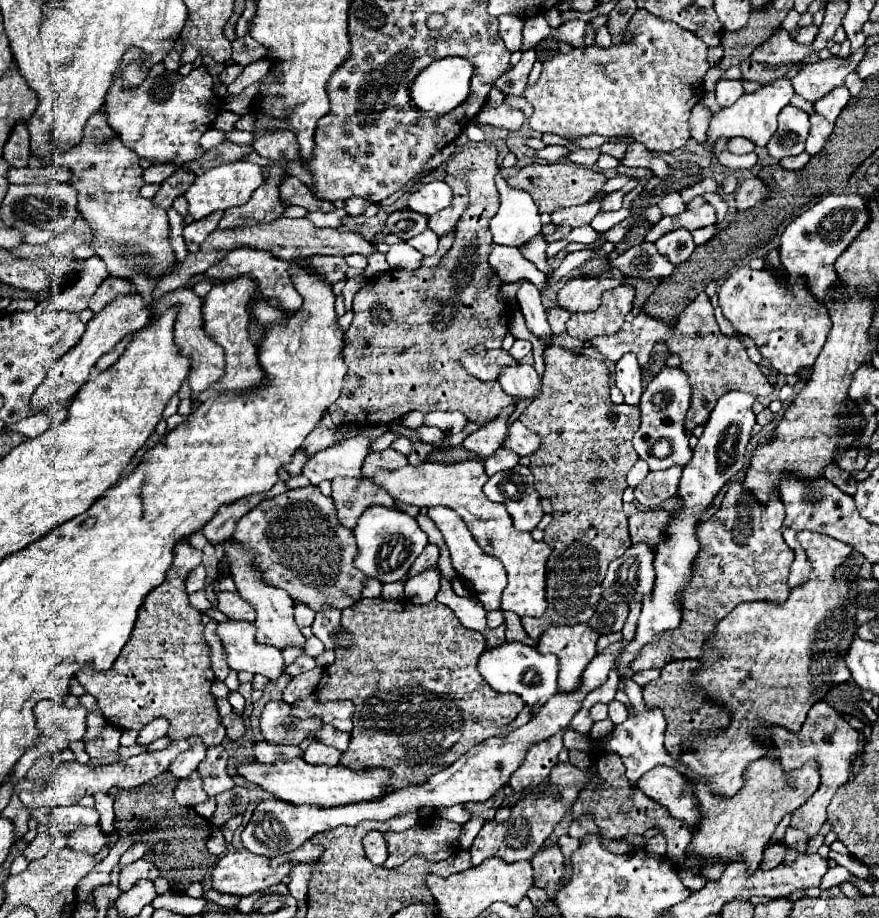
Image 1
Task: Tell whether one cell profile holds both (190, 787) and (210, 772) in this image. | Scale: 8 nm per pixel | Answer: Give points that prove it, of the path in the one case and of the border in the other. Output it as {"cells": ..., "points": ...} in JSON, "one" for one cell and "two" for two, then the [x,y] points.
{"cells":"two","points":[[197,769],[200,772],[202,778],[203,790],[205,790],[205,792],[210,797]]}

